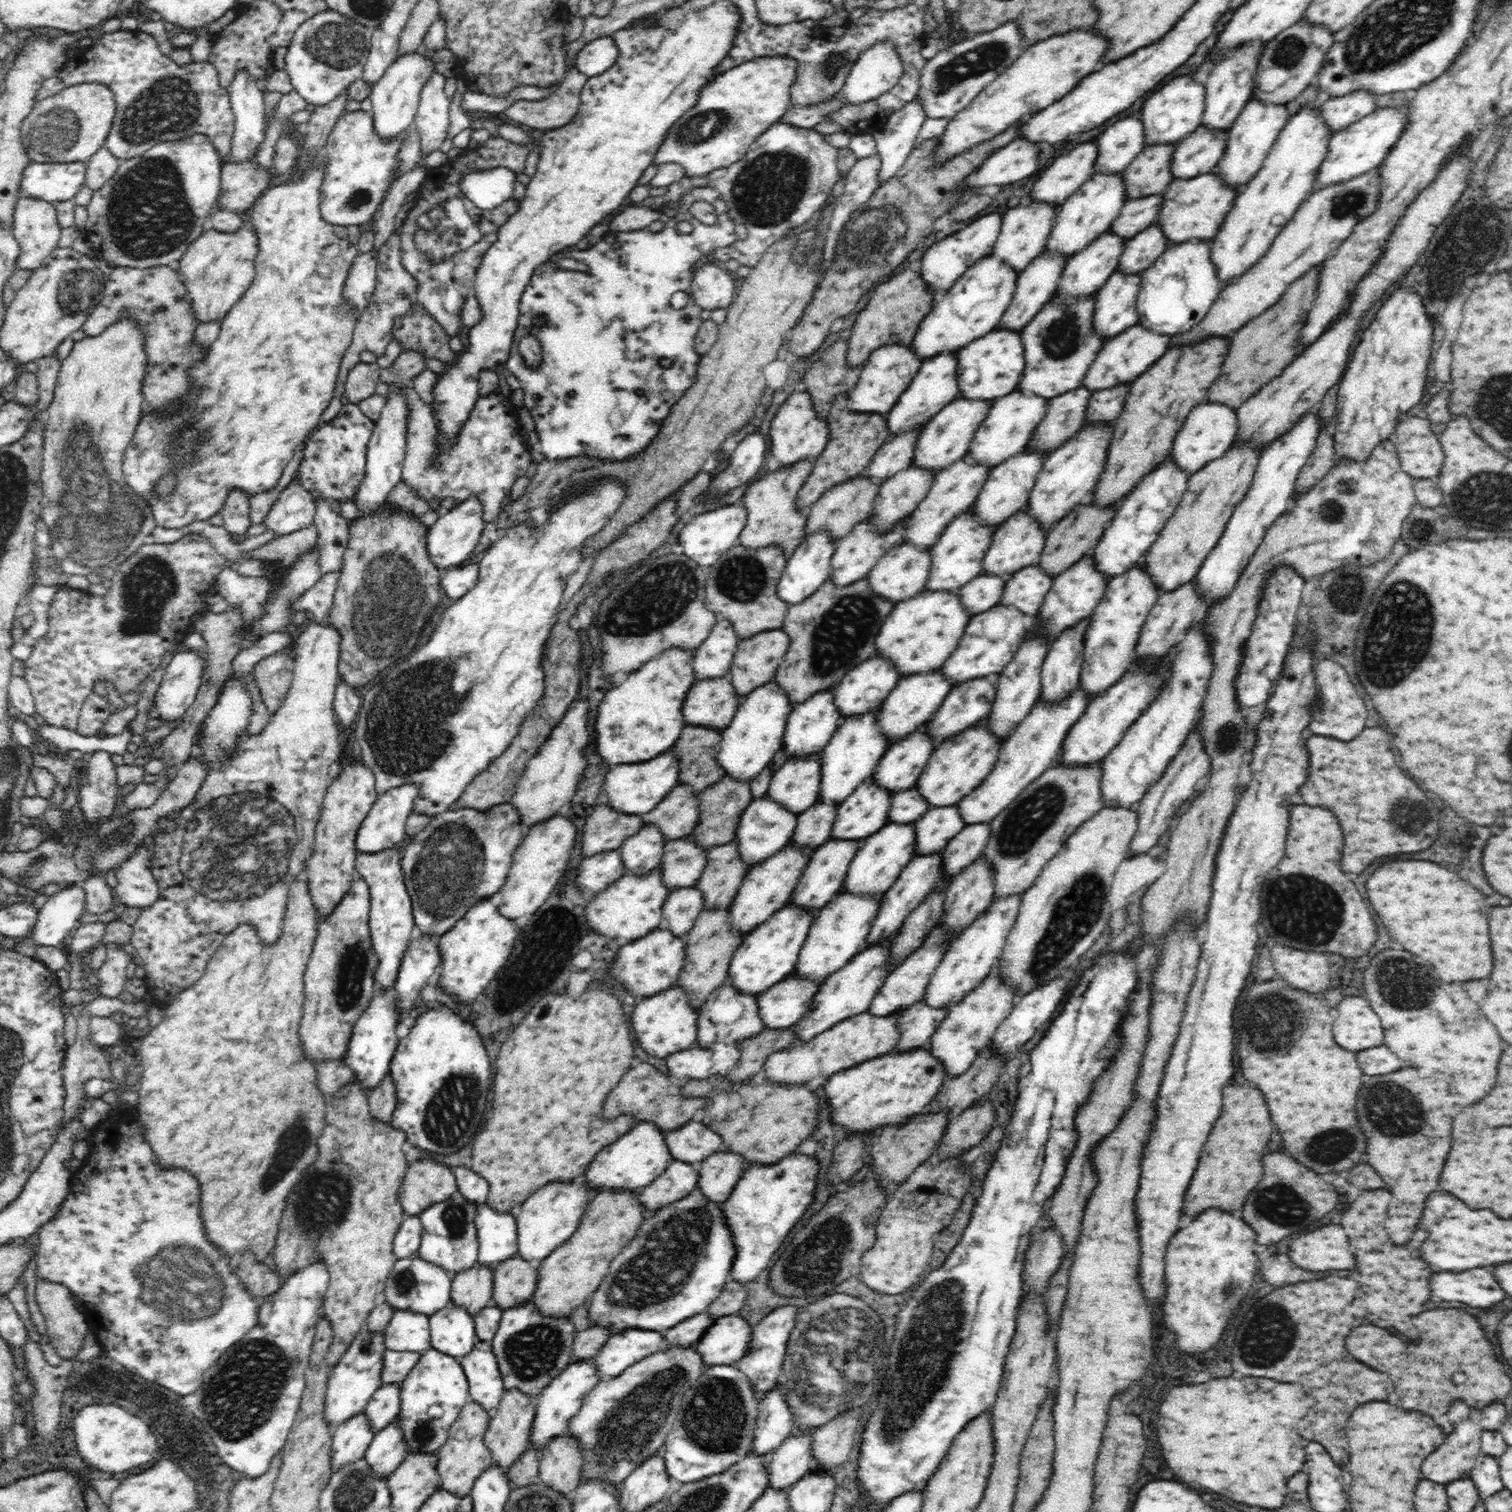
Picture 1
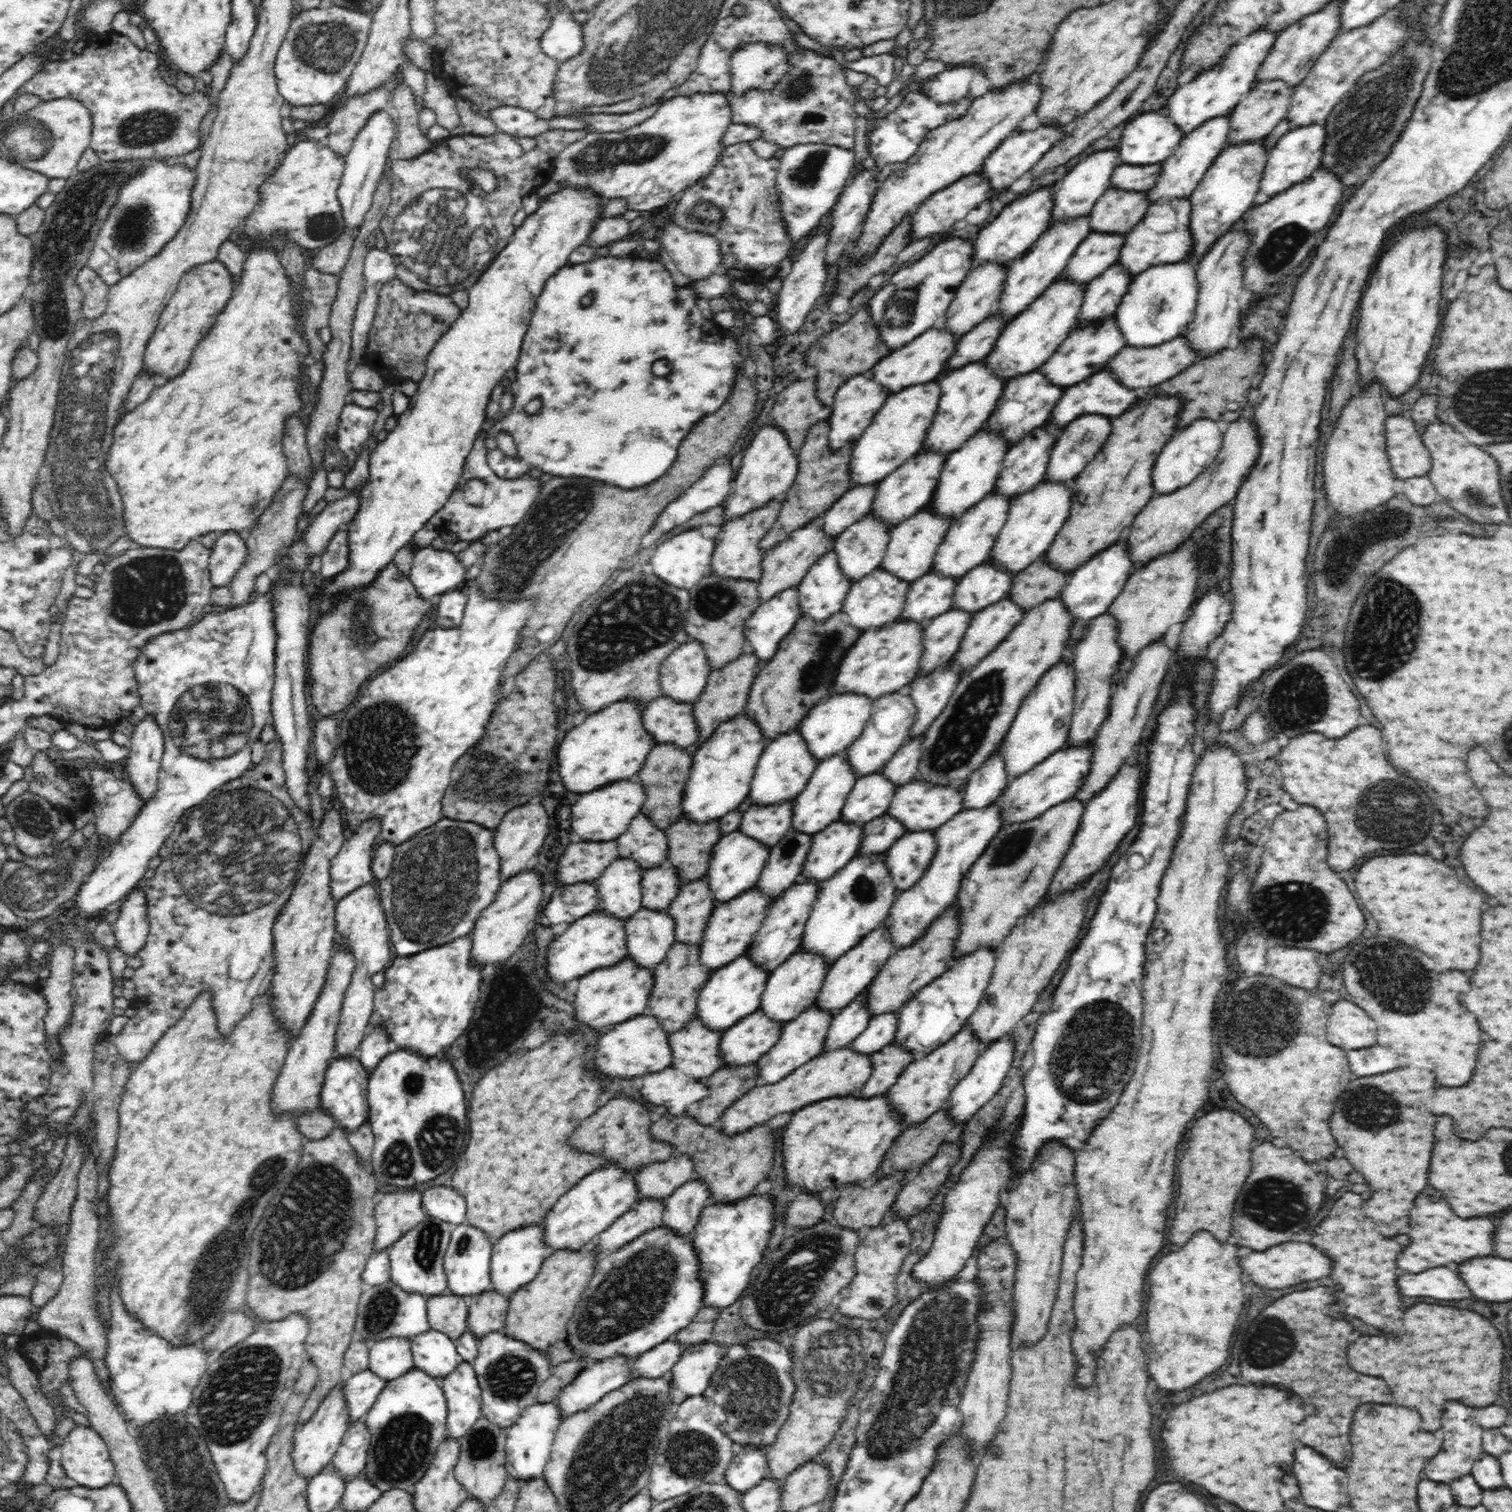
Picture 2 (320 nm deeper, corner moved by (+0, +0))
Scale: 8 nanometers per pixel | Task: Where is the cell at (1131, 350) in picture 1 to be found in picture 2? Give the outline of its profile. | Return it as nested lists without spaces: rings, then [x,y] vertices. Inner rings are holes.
[[[1103,368],[1097,371],[1096,374],[1088,376],[1082,382],[1076,382],[1074,386],[1066,389],[1066,392],[1060,397],[1054,409],[1052,409],[1051,417],[1049,418],[1049,425],[1053,428],[1060,428],[1062,430],[1068,426],[1072,420],[1084,416],[1084,414],[1101,414],[1114,418],[1124,414],[1128,410],[1128,406],[1136,400],[1136,396],[1140,396],[1140,390],[1136,388],[1126,388],[1123,384],[1118,384],[1119,378],[1115,377],[1114,371],[1110,368]]]

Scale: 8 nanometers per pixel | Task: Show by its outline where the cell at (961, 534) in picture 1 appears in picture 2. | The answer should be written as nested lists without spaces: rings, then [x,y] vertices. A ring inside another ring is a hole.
[[[931,569],[911,582],[901,620],[927,623],[954,608],[958,578]]]

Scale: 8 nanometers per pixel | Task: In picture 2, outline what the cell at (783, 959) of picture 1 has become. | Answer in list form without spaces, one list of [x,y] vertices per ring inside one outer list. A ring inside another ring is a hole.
[[[748,952],[727,966],[716,969],[699,994],[698,1012],[695,1018],[700,1019],[702,1025],[710,1030],[720,1032],[728,1030],[741,1019],[760,1009],[761,998],[766,990],[769,976],[768,970],[756,965],[755,960],[748,956]]]

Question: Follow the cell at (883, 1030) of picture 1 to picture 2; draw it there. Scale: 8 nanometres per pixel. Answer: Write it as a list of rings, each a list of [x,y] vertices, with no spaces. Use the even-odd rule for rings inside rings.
[[[850,1045],[838,1047],[836,1050],[823,1050],[808,1062],[798,1066],[792,1074],[782,1078],[778,1083],[758,1083],[742,1098],[738,1098],[721,1116],[723,1129],[727,1134],[740,1134],[752,1126],[760,1126],[778,1116],[788,1112],[793,1114],[802,1110],[804,1106],[824,1098],[836,1098],[838,1095],[848,1095],[859,1092],[869,1080],[872,1072],[871,1057],[868,1054],[854,1052]]]

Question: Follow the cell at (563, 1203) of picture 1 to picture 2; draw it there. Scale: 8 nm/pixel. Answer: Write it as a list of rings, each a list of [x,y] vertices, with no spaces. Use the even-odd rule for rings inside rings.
[[[528,1224],[514,1231],[508,1231],[497,1241],[493,1242],[491,1256],[491,1290],[499,1291],[508,1299],[511,1294],[524,1284],[536,1278],[543,1265],[544,1259],[553,1252],[547,1247],[546,1229],[543,1224]]]

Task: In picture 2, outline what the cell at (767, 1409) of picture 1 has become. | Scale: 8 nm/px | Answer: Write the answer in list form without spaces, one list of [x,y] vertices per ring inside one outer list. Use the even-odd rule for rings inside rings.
[[[751,1445],[737,1449],[732,1464],[725,1472],[725,1483],[740,1494],[751,1490],[766,1478],[769,1478],[766,1448]]]

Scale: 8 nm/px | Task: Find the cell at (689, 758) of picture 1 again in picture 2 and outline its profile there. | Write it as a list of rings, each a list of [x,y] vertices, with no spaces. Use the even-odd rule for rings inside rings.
[[[660,744],[652,748],[635,779],[646,788],[647,799],[641,813],[647,816],[658,828],[667,829],[683,815],[681,800],[693,761],[693,752],[680,749],[670,744]]]

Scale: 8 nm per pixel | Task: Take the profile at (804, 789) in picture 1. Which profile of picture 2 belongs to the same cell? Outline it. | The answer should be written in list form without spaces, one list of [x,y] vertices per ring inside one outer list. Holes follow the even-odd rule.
[[[785,799],[761,806],[752,805],[743,812],[739,829],[752,838],[759,839],[771,849],[782,840],[790,830],[792,824],[794,800]]]

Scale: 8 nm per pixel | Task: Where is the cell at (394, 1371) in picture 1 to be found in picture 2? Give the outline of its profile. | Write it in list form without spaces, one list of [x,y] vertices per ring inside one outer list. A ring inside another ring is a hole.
[[[370,1369],[353,1374],[351,1378],[342,1382],[346,1388],[347,1411],[352,1425],[363,1419],[376,1402],[378,1395],[384,1390],[388,1380],[382,1380]]]

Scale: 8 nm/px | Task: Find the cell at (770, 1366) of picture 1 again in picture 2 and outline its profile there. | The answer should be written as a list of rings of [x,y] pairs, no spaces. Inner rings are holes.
[[[754,1338],[754,1340],[746,1340],[746,1342],[727,1346],[726,1354],[720,1361],[719,1368],[712,1373],[711,1381],[703,1395],[704,1398],[710,1398],[712,1402],[723,1406],[724,1412],[729,1418],[726,1434],[738,1448],[746,1445],[767,1448],[776,1441],[778,1431],[788,1418],[795,1392],[792,1368],[791,1352],[772,1338]]]

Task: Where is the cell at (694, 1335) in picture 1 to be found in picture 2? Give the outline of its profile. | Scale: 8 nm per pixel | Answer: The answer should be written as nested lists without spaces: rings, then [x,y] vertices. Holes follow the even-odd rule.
[[[672,1338],[658,1344],[632,1360],[630,1376],[634,1378],[662,1378],[668,1376],[678,1362],[683,1347]]]

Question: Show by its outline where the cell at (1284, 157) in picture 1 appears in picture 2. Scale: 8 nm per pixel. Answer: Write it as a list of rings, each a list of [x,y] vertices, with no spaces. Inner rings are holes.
[[[1230,228],[1208,248],[1196,264],[1198,298],[1194,317],[1183,335],[1186,335],[1187,342],[1198,351],[1198,360],[1224,350],[1236,340],[1237,332],[1234,328],[1240,324],[1238,296],[1244,288],[1242,261],[1250,243],[1249,234],[1245,230]]]

